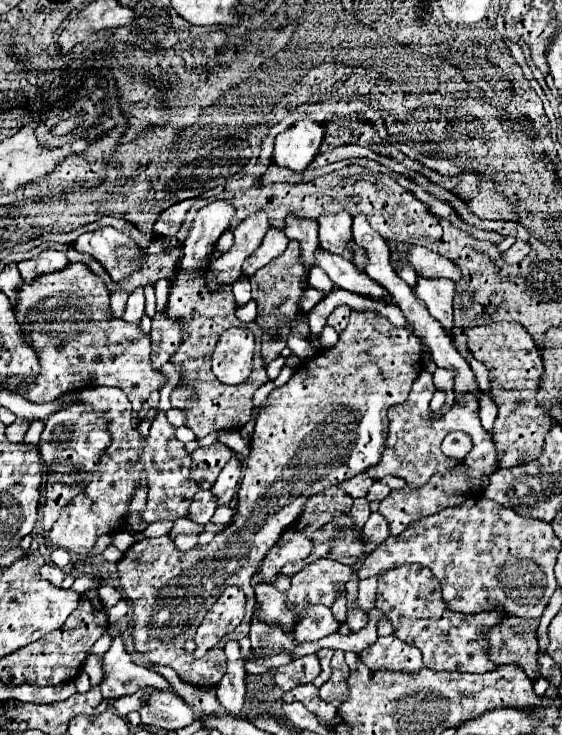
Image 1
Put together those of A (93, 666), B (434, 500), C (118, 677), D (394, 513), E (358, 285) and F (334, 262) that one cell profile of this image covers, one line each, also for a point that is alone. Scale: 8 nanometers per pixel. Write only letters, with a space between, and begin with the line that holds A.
A
B D
C
E F

